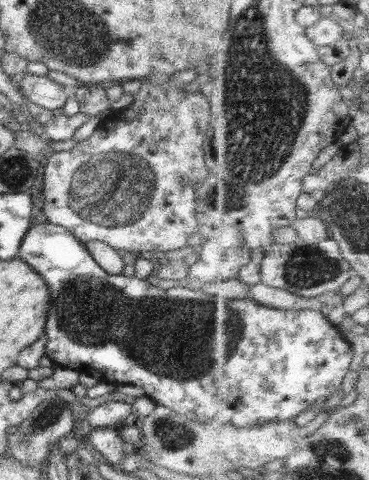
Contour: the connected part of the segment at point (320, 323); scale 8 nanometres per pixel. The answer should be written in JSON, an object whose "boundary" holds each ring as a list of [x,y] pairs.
{"boundary":[[[47,222],[29,227],[25,231],[20,245],[16,257],[23,260],[27,266],[31,266],[49,286],[49,304],[51,306],[42,334],[47,337],[44,356],[47,356],[54,366],[76,370],[79,374],[96,378],[101,383],[137,386],[143,390],[143,396],[151,399],[155,405],[165,406],[189,420],[200,423],[205,421],[234,423],[239,428],[293,420],[302,412],[315,409],[315,402],[318,398],[330,397],[333,392],[340,390],[341,384],[344,384],[343,379],[351,377],[353,346],[345,339],[337,326],[318,310],[279,310],[269,308],[267,305],[263,306],[251,298],[217,298],[205,294],[199,289],[187,287],[174,286],[166,290],[159,290],[159,287],[149,285],[145,279],[126,277],[122,274],[109,275],[91,259],[89,252],[84,248],[84,243],[73,238],[66,228]]]}

